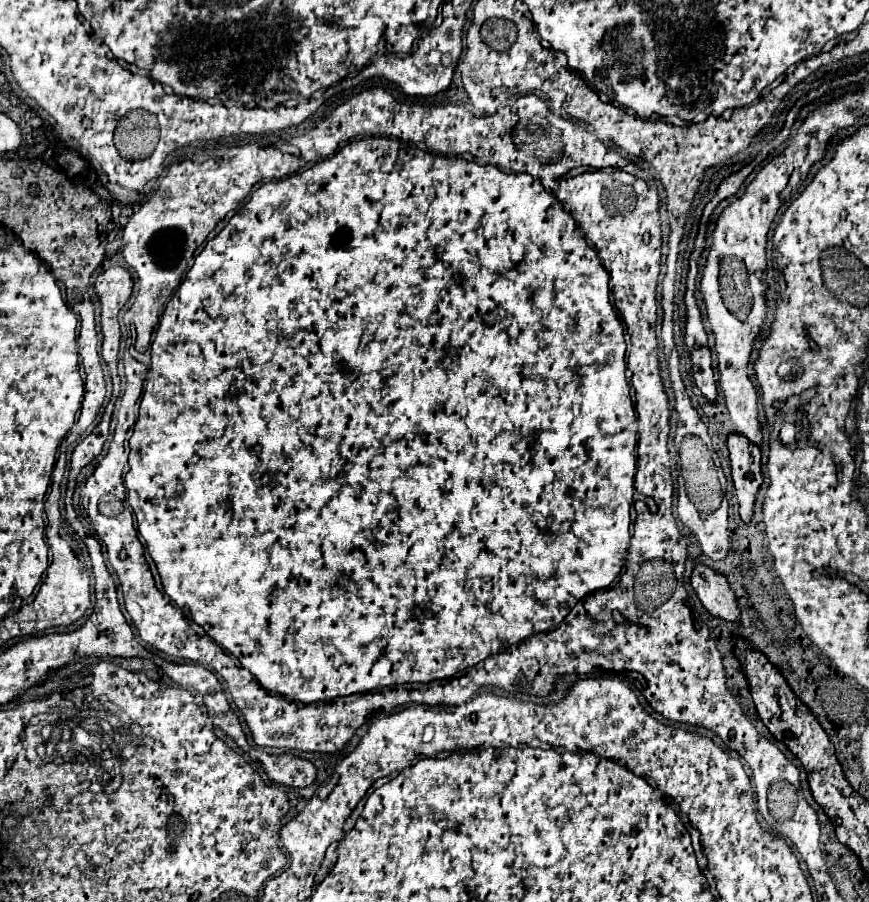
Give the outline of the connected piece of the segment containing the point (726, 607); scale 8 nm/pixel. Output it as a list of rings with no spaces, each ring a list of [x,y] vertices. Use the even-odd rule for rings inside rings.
[[[698,564],[692,572],[692,588],[696,590],[702,606],[714,618],[722,618],[732,624],[740,622],[740,608],[736,604],[736,596],[722,574]]]

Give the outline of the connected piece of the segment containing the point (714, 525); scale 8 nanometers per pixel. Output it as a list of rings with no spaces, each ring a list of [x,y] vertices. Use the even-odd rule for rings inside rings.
[[[683,488],[678,492],[677,512],[679,519],[688,526],[700,542],[702,552],[712,560],[720,562],[728,556],[730,536],[728,536],[728,500],[722,500],[714,512],[700,512],[700,508],[690,500]]]

